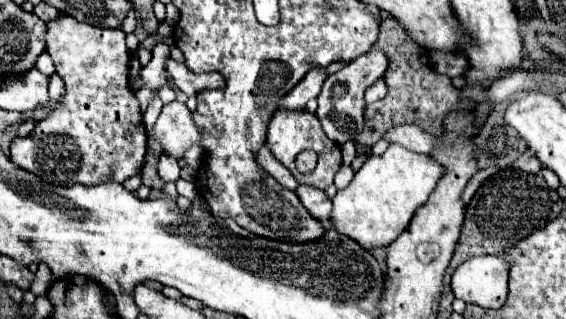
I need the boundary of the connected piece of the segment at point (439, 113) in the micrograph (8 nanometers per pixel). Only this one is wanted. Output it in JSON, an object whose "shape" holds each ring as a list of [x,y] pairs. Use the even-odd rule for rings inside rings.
{"shape":[[[388,18],[380,24],[380,36],[374,42],[376,50],[382,50],[388,56],[388,68],[384,74],[384,80],[388,84],[388,94],[380,102],[368,104],[364,112],[364,132],[360,138],[356,138],[362,146],[374,146],[388,130],[400,124],[416,124],[424,132],[440,136],[442,134],[442,120],[450,110],[456,108],[474,108],[476,104],[472,100],[460,98],[460,90],[450,84],[450,78],[444,78],[442,74],[436,74],[428,62],[428,54],[422,46],[416,46],[406,34],[406,30],[400,26],[400,22],[394,22],[394,18]],[[422,52],[424,52],[424,66],[422,66]]]}

